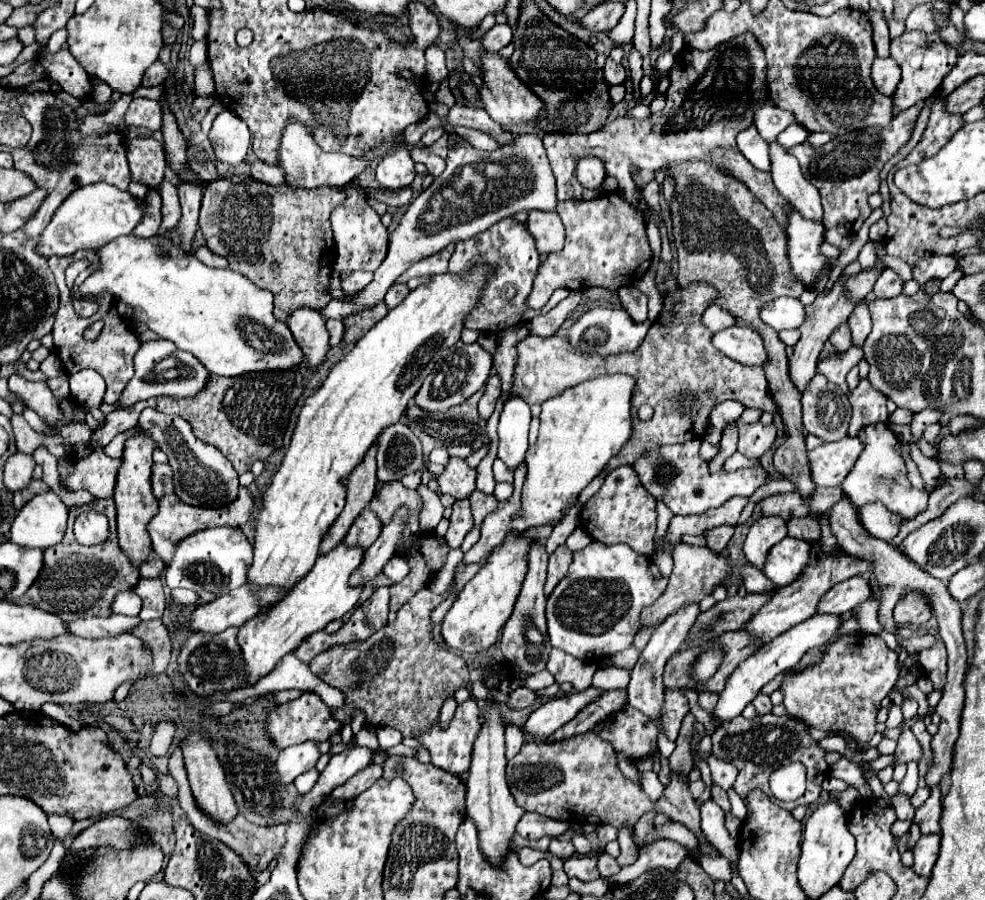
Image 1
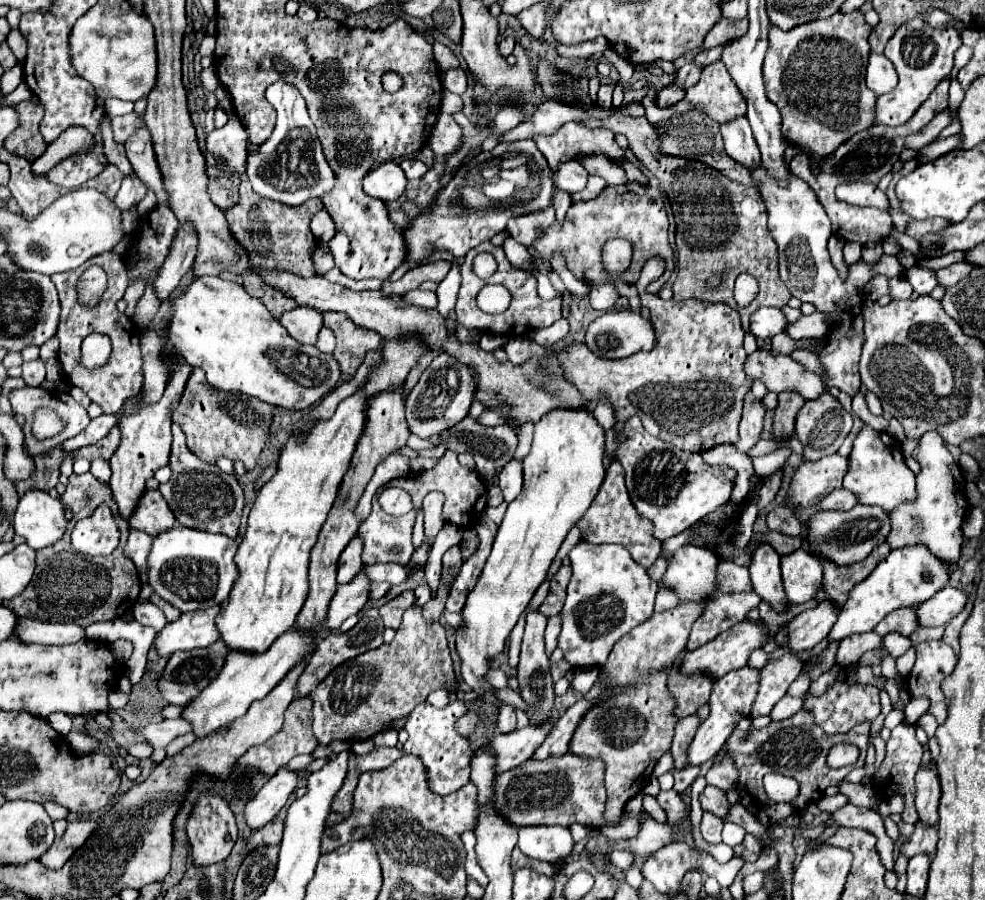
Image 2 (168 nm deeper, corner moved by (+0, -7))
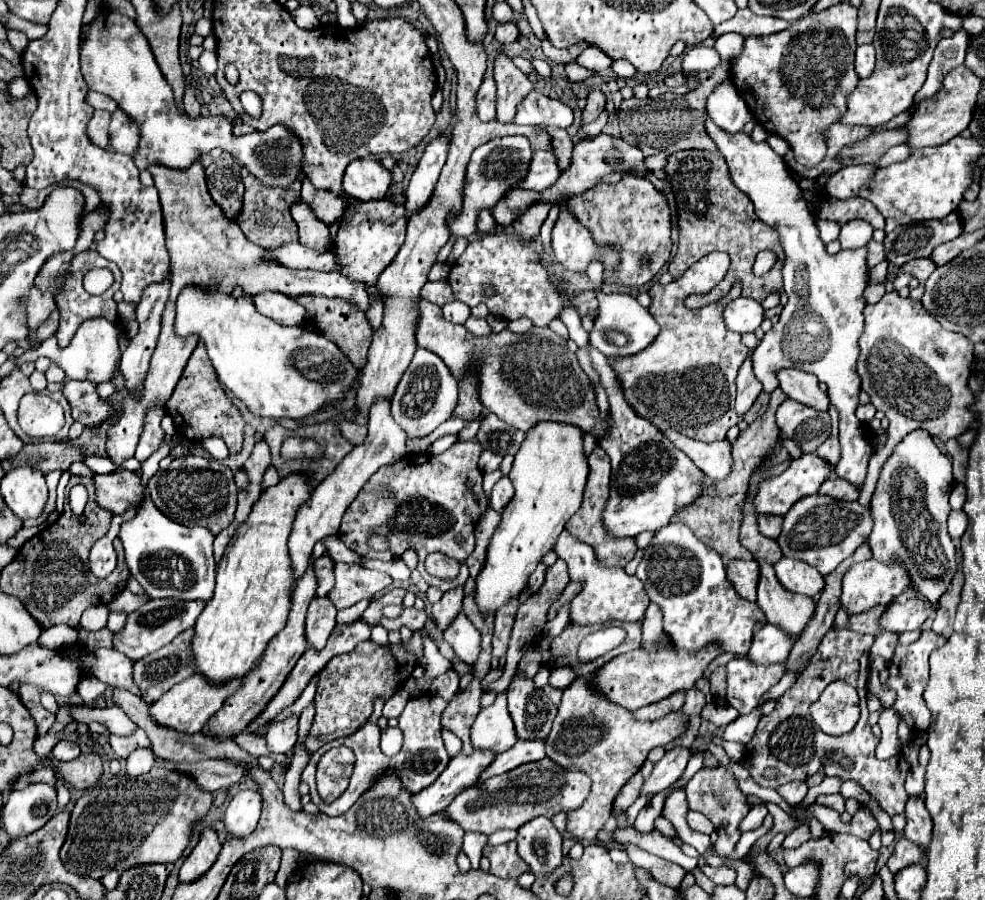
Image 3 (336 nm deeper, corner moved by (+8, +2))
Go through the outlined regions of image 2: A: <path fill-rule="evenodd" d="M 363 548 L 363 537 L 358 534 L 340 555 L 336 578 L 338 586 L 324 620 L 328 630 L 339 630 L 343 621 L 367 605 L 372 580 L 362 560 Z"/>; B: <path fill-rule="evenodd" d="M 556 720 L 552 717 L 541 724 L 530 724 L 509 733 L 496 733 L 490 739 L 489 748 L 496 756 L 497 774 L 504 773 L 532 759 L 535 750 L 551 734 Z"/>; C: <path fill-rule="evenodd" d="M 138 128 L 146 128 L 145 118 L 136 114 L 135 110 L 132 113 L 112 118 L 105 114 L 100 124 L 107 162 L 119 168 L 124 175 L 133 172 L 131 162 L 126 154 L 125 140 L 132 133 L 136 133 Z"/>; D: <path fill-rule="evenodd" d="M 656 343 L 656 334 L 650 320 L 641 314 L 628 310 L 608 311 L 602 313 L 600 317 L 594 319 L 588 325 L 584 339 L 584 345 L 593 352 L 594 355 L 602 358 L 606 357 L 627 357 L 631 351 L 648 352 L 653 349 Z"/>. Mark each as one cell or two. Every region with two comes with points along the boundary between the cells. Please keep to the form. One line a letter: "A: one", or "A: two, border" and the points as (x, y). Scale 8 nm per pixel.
A: two, border (364, 568), (347, 582), (338, 584)
B: one
C: two, border (111, 118), (110, 125), (113, 139), (117, 143), (121, 142), (123, 144)
D: one

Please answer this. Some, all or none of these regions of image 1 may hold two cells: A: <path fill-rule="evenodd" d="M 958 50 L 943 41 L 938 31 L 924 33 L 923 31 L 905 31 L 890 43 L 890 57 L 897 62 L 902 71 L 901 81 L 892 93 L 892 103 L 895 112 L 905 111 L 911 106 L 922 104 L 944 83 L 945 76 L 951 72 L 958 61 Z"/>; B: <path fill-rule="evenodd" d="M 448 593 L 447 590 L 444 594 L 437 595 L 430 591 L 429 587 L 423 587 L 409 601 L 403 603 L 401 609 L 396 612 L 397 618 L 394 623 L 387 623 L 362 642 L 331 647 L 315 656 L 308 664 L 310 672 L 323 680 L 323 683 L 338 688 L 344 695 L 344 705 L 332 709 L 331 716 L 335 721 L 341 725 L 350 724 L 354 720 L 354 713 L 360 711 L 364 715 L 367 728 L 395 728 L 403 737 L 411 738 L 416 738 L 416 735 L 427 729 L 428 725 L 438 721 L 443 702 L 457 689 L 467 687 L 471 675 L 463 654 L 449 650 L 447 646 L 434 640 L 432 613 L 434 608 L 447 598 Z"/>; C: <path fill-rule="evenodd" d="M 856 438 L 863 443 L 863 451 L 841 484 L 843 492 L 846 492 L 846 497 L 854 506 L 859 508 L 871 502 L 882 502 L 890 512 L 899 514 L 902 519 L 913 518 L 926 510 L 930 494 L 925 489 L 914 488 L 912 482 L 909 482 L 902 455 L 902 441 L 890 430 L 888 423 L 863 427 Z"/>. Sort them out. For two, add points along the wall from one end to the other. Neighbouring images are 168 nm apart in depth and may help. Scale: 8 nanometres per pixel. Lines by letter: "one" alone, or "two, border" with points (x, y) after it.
A: one
B: one
C: one

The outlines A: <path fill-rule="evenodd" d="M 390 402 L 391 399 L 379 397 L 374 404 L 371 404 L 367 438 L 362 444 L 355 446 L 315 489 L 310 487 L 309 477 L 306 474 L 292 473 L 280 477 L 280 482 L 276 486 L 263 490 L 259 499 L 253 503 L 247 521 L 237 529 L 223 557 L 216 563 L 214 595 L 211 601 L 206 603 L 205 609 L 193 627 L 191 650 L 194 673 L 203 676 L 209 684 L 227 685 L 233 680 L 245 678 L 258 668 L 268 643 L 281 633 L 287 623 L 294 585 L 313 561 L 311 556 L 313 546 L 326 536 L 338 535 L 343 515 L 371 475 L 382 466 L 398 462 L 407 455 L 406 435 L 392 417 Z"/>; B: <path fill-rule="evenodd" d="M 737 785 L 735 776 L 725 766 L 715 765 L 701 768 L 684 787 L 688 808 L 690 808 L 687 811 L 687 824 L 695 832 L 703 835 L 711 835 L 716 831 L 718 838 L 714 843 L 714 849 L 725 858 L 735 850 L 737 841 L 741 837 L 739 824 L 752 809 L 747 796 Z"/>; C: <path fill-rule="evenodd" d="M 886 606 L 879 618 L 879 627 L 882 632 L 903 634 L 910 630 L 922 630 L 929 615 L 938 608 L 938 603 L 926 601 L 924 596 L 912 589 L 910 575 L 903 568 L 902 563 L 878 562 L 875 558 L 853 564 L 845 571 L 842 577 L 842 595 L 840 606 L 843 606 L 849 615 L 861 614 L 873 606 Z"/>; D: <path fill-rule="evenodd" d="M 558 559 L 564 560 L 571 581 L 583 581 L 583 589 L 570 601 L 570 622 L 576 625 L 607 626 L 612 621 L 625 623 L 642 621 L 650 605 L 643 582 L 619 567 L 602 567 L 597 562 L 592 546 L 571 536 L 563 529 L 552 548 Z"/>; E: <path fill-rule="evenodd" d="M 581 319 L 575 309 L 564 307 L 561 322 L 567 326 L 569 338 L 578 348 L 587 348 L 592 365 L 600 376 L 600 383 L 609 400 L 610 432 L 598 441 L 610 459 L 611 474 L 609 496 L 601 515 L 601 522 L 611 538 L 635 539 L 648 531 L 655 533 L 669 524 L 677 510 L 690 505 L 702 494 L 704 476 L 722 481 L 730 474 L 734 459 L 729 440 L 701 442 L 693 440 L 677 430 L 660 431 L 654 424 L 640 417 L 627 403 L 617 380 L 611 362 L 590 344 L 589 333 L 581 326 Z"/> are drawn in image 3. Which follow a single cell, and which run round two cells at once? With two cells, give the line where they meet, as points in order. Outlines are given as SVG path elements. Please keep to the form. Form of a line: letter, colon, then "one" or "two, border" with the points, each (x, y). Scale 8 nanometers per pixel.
A: two, border (313, 489), (310, 496), (294, 514), (293, 524), (287, 538), (290, 568), (296, 580)
B: two, border (690, 809), (702, 813), (712, 823), (715, 830)
C: two, border (911, 587), (907, 587), (885, 605)
D: one
E: two, border (662, 431), (683, 452), (705, 475)

